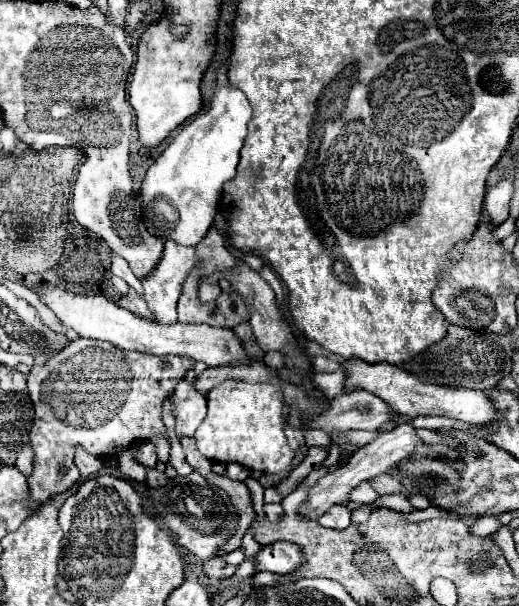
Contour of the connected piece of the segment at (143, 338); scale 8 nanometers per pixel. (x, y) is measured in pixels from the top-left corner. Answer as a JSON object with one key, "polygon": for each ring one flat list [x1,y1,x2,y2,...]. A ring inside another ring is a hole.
{"polygon":[[48,288,38,290,40,300,58,316,58,320,76,332,80,332,82,338,98,338,112,342,114,346,122,350,136,350,144,354,154,356,166,356,166,354,178,354,178,356,190,356,194,360,204,362,206,366,224,366,224,364,236,364,236,362,248,362,248,356,236,338,236,334,230,328,216,328,208,324,160,324,156,320,144,320,142,316,136,316,114,302,110,302,104,296,80,296,70,294,60,288]]}

